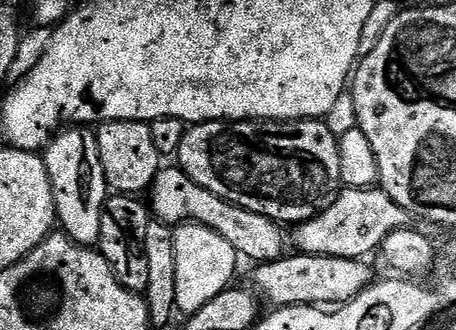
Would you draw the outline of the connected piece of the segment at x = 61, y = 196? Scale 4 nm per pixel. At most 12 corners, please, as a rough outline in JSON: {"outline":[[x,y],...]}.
{"outline":[[65,127],[42,155],[63,235],[99,245],[110,189],[95,131]]}

